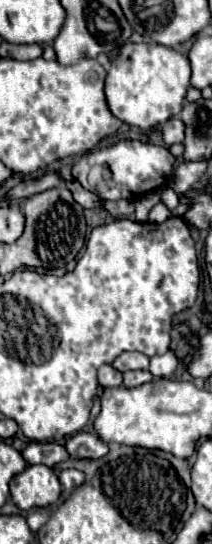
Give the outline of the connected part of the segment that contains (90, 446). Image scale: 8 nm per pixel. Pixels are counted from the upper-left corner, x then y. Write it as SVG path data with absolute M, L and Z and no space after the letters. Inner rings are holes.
M85 431L69 435L65 447L71 453L71 459L99 459L109 451L107 443L103 443L99 435L85 433Z

